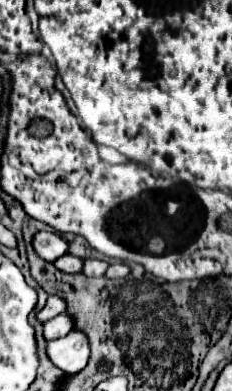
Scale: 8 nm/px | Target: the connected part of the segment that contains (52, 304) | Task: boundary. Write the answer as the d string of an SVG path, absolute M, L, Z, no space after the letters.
M49 297L47 303L45 303L45 307L37 313L37 321L39 323L47 323L49 319L61 315L63 311L65 311L65 303L59 301L59 297Z

